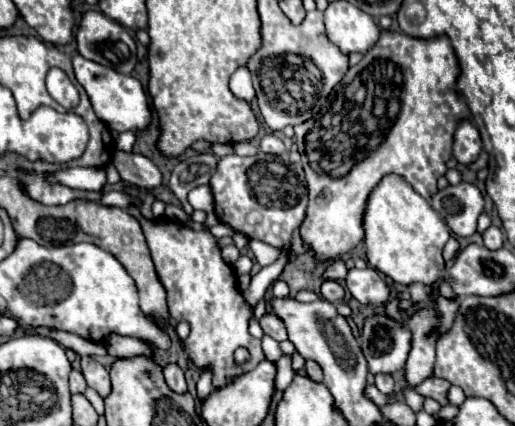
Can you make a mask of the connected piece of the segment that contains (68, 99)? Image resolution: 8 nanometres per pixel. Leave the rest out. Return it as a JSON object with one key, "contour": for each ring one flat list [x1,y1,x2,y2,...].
{"contour":[[52,68,46,76,46,88,50,92,50,96,62,104,66,110,72,110,78,104,78,90,74,88,74,84,68,80,68,76,60,70,60,68]]}

